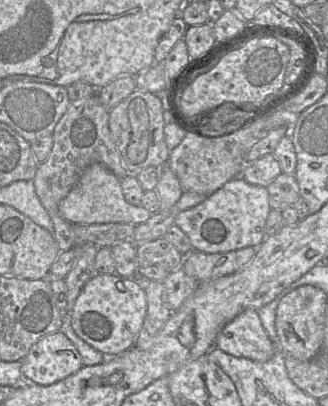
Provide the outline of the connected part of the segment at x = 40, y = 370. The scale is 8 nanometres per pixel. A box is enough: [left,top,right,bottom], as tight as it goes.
[21,330,83,386]

